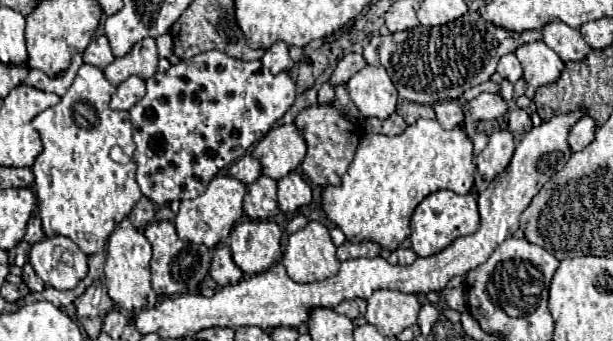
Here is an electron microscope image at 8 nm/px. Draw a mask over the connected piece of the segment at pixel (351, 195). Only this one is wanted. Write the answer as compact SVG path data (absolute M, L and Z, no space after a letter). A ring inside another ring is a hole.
M419 118L397 136L365 134L341 186L323 190L323 210L345 232L347 242L373 240L381 248L395 250L411 234L411 216L427 194L437 190L469 194L473 190L477 172L473 160L473 142L465 130L461 126L445 130L437 120Z

